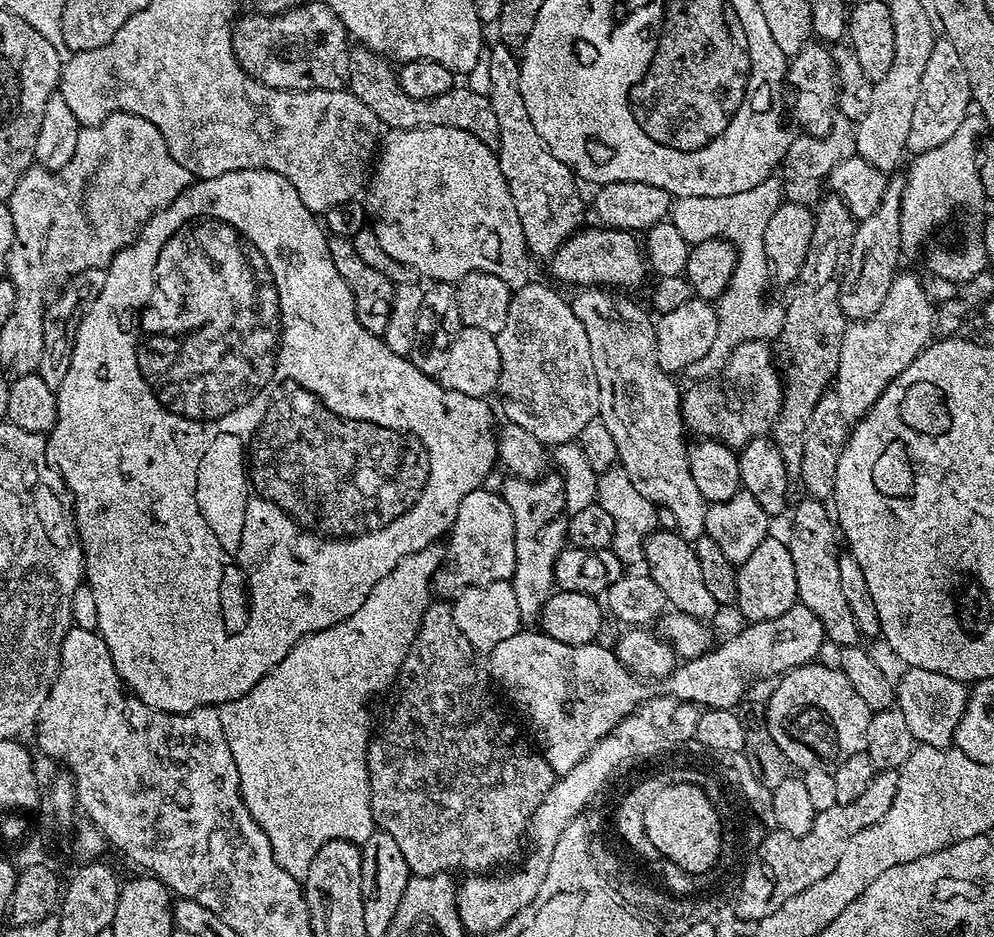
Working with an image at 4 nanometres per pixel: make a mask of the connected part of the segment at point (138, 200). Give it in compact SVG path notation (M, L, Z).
M114 112L101 124L89 124L81 127L78 142L74 146L74 154L70 158L70 162L66 162L66 166L55 170L39 166L29 167L21 175L20 181L14 186L10 198L6 201L10 218L13 219L13 244L11 252L8 253L12 257L12 272L7 276L16 276L16 284L20 284L20 288L32 288L32 276L40 276L40 260L36 260L36 256L44 256L44 260L60 260L60 268L64 268L64 264L68 264L68 268L72 268L72 260L88 260L88 264L93 264L96 270L103 269L111 264L113 258L127 244L136 239L136 233L139 232L142 224L147 222L155 212L162 210L170 202L174 202L174 198L178 198L178 194L182 194L182 190L193 183L193 180L194 178L185 168L178 166L178 162L174 162L174 158L168 152L166 142L158 134L158 130L144 118L132 116L128 112Z

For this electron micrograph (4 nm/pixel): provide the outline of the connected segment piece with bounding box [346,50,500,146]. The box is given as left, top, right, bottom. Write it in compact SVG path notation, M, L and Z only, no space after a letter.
M360 50L346 72L346 88L352 92L369 110L375 114L385 129L429 128L430 126L450 126L454 130L464 130L479 138L483 144L495 145L500 139L498 120L490 106L487 95L474 92L471 87L453 86L446 94L438 94L433 100L415 100L399 88L397 73L385 57L375 52Z

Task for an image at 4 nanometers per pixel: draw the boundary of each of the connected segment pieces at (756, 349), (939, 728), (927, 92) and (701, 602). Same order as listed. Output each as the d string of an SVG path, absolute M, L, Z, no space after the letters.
M762 340L742 342L728 355L728 361L715 376L707 380L697 380L687 386L688 392L686 388L680 401L680 416L684 419L685 429L691 435L693 432L696 438L717 440L719 444L725 444L733 450L742 449L754 438L771 433L772 424L778 418L778 410L784 397L782 376L778 371L773 349Z
M905 667L900 680L895 681L896 690L895 707L899 708L902 718L906 718L906 726L910 726L910 734L916 744L925 744L935 748L947 748L956 739L956 724L962 718L962 714L968 705L969 689L965 681L955 680L946 674L938 674L934 670L922 670L921 668Z
M938 38L926 61L922 86L918 86L918 102L914 102L914 118L907 147L911 155L913 152L916 158L920 158L930 150L938 150L938 146L945 144L955 132L965 127L964 119L968 116L968 104L970 108L972 100L969 86L970 78L966 78L966 69L962 66L962 58L958 58L958 50L954 50L949 40Z
M655 530L644 538L643 563L648 563L647 575L658 582L665 601L675 611L690 614L696 620L707 621L718 611L716 599L702 582L702 570L698 570L698 558L695 547L683 540L675 530Z

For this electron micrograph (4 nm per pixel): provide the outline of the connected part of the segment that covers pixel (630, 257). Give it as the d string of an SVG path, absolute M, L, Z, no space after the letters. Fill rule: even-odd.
M585 227L573 232L567 242L551 256L553 274L564 284L580 284L576 286L620 286L616 284L638 283L644 272L646 273L646 257L642 251L641 241L633 233L620 232L617 228L595 227Z

